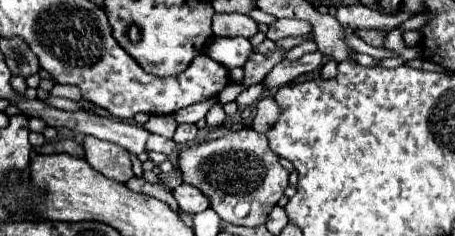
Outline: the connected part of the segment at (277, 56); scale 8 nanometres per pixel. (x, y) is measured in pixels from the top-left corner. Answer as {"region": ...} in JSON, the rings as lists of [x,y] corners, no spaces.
{"region":[[[304,34],[304,36],[288,36],[288,38],[282,38],[276,42],[276,50],[274,52],[268,52],[268,54],[258,54],[254,52],[246,64],[242,66],[244,68],[244,78],[242,78],[242,84],[248,88],[252,84],[260,84],[264,80],[264,76],[278,64],[284,60],[284,52],[286,48],[294,48],[294,46],[300,46],[302,42],[310,40],[312,34]]]}

